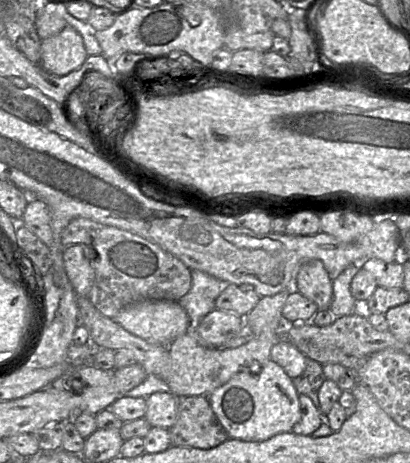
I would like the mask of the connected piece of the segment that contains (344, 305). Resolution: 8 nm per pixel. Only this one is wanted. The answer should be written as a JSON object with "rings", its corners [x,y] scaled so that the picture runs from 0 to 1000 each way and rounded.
{"rings":[[[856,572],[812,603],[812,648],[802,670],[822,685],[863,678],[880,667],[880,657],[856,633],[856,609],[876,581],[878,572]]]}

